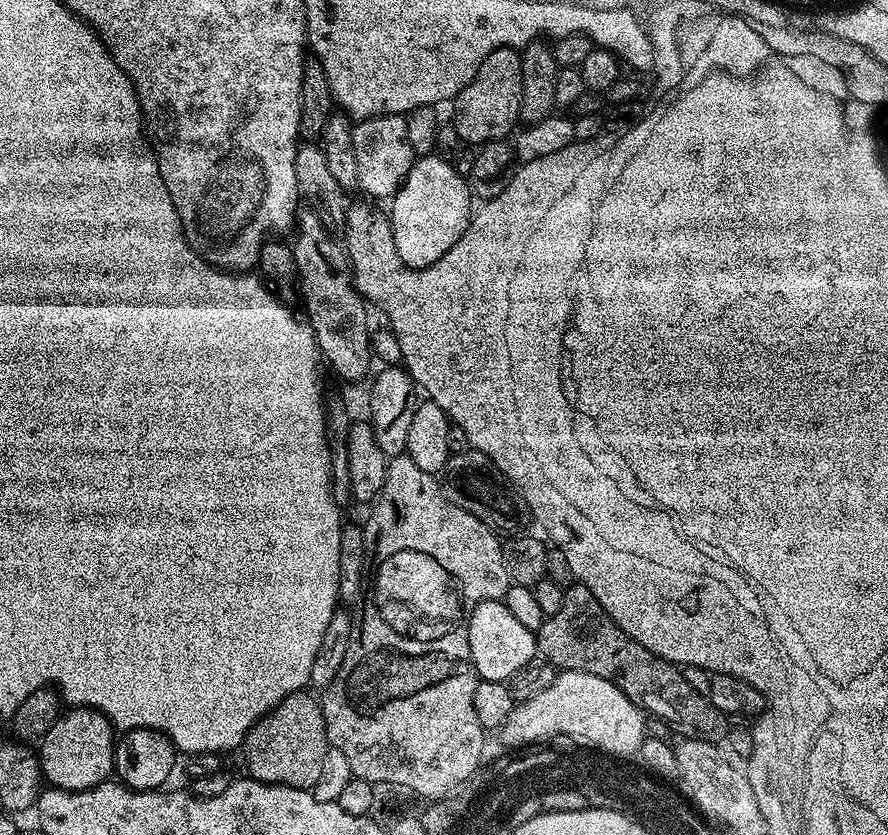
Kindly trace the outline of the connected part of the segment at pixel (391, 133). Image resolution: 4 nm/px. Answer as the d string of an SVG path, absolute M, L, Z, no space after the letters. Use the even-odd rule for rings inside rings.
M385 114L359 121L352 129L354 162L358 164L358 188L368 196L387 201L396 195L406 174L412 169L414 153L408 141L406 119L403 115Z

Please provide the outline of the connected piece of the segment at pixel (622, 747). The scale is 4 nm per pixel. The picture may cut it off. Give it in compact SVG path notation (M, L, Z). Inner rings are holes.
M561 671L554 682L546 686L546 690L538 690L534 698L519 701L513 707L498 736L505 740L505 745L511 746L515 741L542 739L553 732L571 732L591 743L615 752L625 752L627 757L631 757L639 753L640 743L645 738L644 719L645 713L606 678L585 672Z

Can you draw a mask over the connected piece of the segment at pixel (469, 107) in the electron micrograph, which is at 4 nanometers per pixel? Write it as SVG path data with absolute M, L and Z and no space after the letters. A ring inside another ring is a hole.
M514 48L496 49L477 68L474 78L457 94L454 101L456 113L453 114L451 125L465 145L479 146L489 144L491 140L503 140L513 131L512 127L520 120L520 99L522 89L519 74L520 52Z

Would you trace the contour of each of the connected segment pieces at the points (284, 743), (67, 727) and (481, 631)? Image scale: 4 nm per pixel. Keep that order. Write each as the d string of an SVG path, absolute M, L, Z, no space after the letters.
M308 690L290 693L248 731L242 753L251 779L261 780L263 784L285 784L291 788L312 790L323 778L324 759L330 753L330 745L320 701L311 694Z
M69 707L61 711L38 744L43 779L51 787L65 788L68 792L87 792L105 783L114 772L117 739L112 723L97 708Z
M501 601L482 602L469 614L467 621L472 664L480 680L507 682L537 659L536 633L526 630Z

